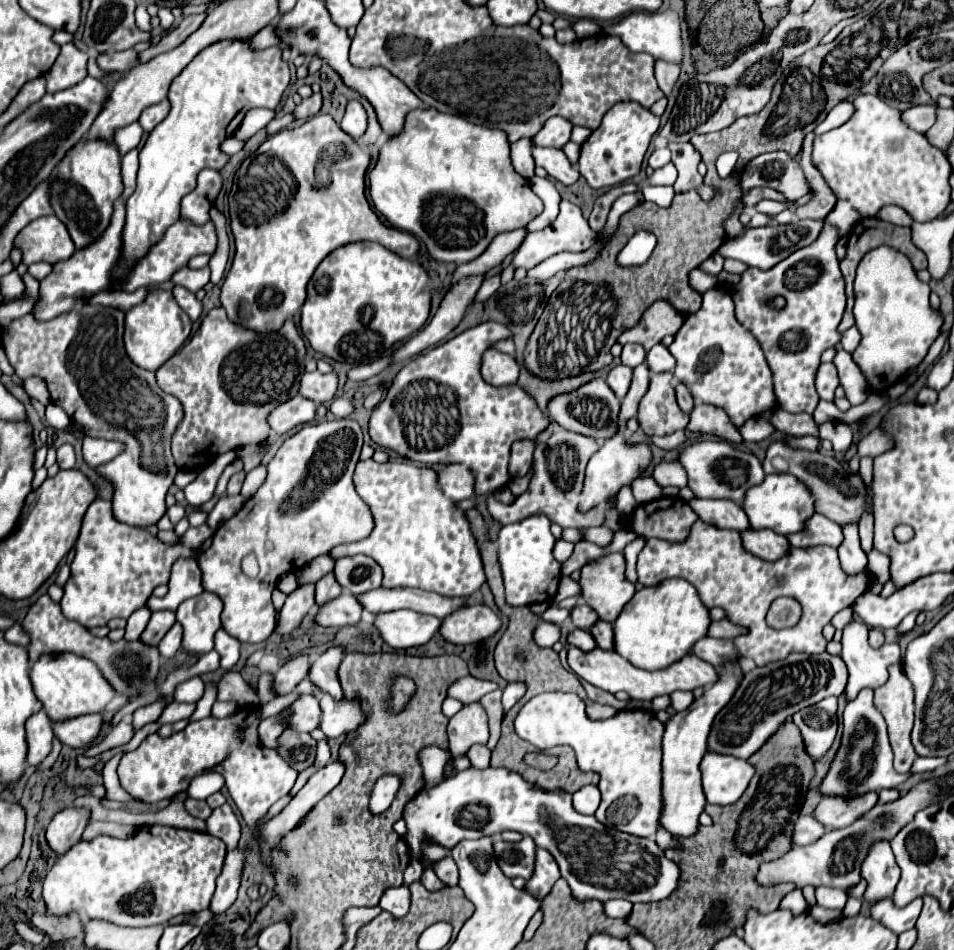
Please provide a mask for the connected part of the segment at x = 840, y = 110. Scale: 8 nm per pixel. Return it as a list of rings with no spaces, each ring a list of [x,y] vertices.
[[[839,102],[829,114],[827,118],[817,126],[817,130],[813,130],[815,134],[823,134],[823,132],[829,132],[841,124],[845,124],[845,120],[849,120],[849,116],[853,114],[853,106],[851,102]]]

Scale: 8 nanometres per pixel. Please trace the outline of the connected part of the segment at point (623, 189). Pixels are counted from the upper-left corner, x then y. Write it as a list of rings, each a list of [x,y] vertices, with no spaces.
[[[629,182],[629,184],[615,186],[615,188],[611,188],[609,192],[605,192],[603,196],[599,196],[599,198],[595,200],[593,212],[591,212],[591,216],[589,216],[589,226],[591,226],[595,232],[599,232],[599,230],[603,228],[605,220],[607,220],[607,214],[609,214],[609,210],[611,210],[613,202],[615,202],[619,196],[623,196],[623,194],[631,194],[631,192],[637,192],[637,190],[639,190],[637,184]]]

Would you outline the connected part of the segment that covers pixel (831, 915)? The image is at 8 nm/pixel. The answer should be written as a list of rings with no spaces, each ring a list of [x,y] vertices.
[[[819,904],[811,906],[811,908],[809,908],[809,912],[811,912],[811,916],[813,916],[817,922],[821,922],[821,924],[827,924],[827,922],[835,922],[835,920],[839,920],[839,918],[843,916],[843,912],[841,912],[841,910],[823,908],[823,906],[819,906]]]

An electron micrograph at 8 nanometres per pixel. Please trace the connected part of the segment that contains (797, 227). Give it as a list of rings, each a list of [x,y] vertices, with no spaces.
[[[799,220],[793,224],[779,224],[779,226],[761,226],[761,228],[747,228],[737,238],[729,238],[721,244],[717,250],[723,258],[739,260],[747,266],[755,266],[761,270],[773,268],[777,262],[785,260],[789,254],[793,254],[797,248],[809,246],[825,226],[825,220]]]

